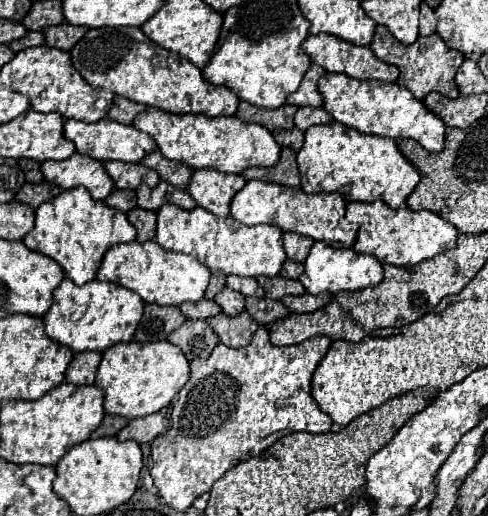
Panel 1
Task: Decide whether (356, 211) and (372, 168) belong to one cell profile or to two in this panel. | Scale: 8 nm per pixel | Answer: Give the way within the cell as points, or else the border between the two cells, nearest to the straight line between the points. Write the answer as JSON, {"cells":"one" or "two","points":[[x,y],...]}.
{"cells":"two","points":[[346,203],[374,202],[375,200],[382,200],[385,204],[388,204],[391,208],[394,209],[406,205]]}

